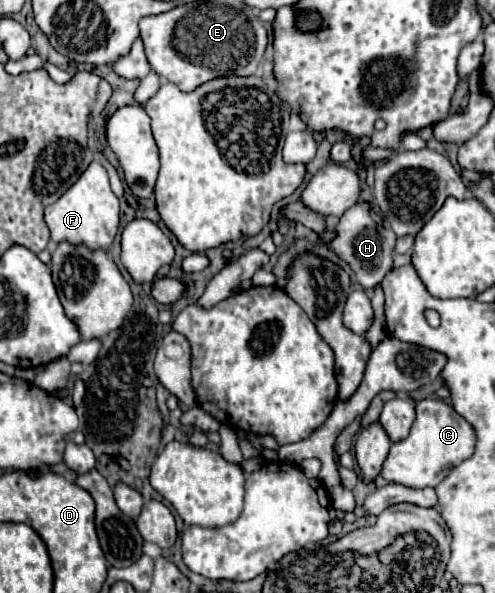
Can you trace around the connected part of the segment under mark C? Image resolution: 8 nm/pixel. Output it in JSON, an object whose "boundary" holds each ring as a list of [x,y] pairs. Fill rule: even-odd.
{"boundary":[[[424,399],[416,405],[416,421],[412,423],[410,435],[402,441],[392,443],[386,461],[382,463],[380,475],[390,483],[402,483],[406,487],[422,489],[436,487],[440,483],[442,471],[450,471],[460,461],[474,453],[476,435],[470,423],[454,411],[452,405],[442,399]]]}

